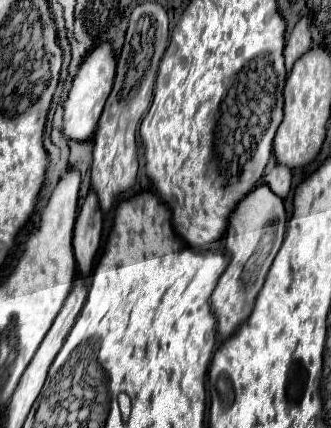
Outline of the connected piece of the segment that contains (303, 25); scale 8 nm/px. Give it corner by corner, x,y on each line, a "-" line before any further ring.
302,17
302,19
296,23
292,35
290,35
288,41
286,41
284,57
286,57
286,69
288,69
288,71
292,69
294,61
296,61
298,57
302,57
302,55
310,49
310,43
312,43
312,39
310,39
310,29
308,29
308,19

